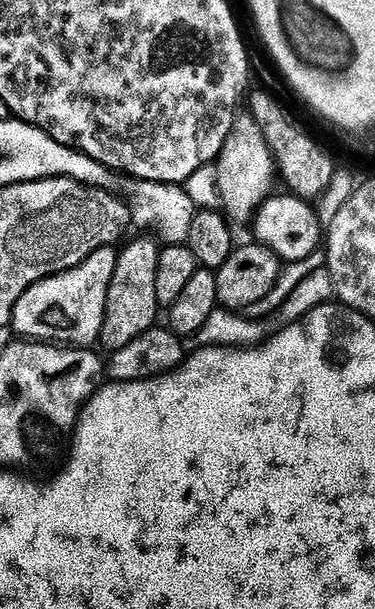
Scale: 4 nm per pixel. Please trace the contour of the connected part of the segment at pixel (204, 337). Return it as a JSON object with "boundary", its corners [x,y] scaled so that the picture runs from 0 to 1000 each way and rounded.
{"boundary":[[[853,438],[835,448],[821,448],[779,476],[768,481],[768,489],[739,504],[728,514],[715,514],[707,521],[693,521],[685,527],[669,527],[637,512],[581,504],[539,530],[539,537],[517,550],[520,565],[533,570],[563,570],[571,567],[605,567],[611,570],[669,570],[701,563],[725,552],[728,547],[749,542],[763,534],[776,534],[784,527],[797,527],[827,511],[837,511],[851,501],[877,499],[896,488],[896,473],[885,463],[885,455],[875,450],[872,440]]]}

